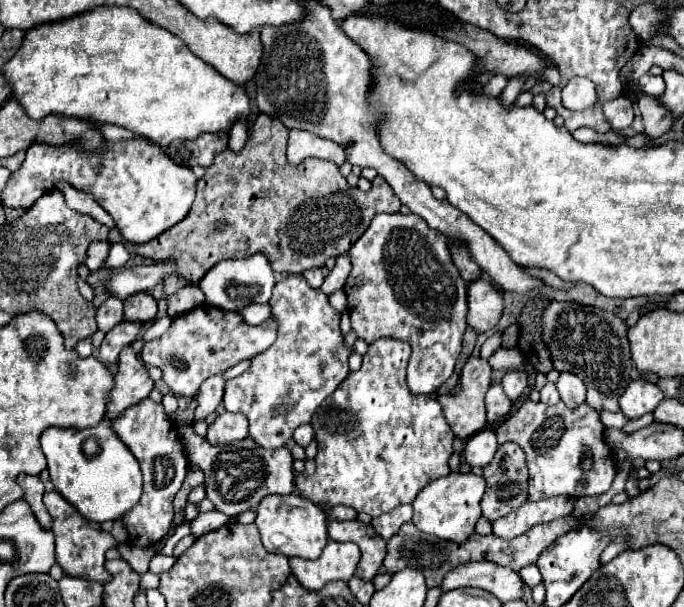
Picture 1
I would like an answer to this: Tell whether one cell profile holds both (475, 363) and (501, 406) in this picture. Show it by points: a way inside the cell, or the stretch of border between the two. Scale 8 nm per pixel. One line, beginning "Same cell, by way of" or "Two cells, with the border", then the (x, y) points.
Two cells, with the border (489, 427), (486, 418), (485, 399), (487, 391), (489, 390), (489, 387), (492, 385)

